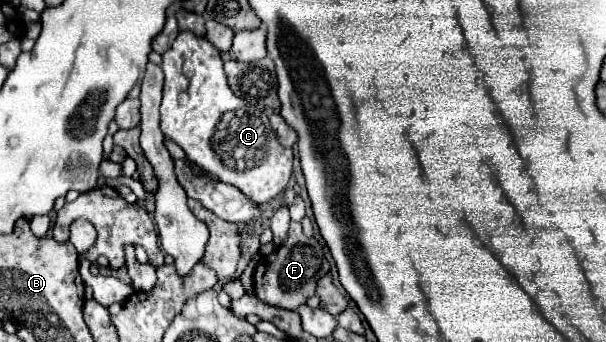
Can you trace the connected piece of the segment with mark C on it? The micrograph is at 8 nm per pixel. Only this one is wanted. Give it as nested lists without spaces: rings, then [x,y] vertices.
[[[181,32],[163,54],[161,68],[165,72],[161,104],[163,134],[177,142],[203,172],[237,186],[253,202],[265,204],[281,194],[293,172],[293,150],[285,150],[277,142],[263,110],[249,106],[231,92],[219,50],[207,38]]]

